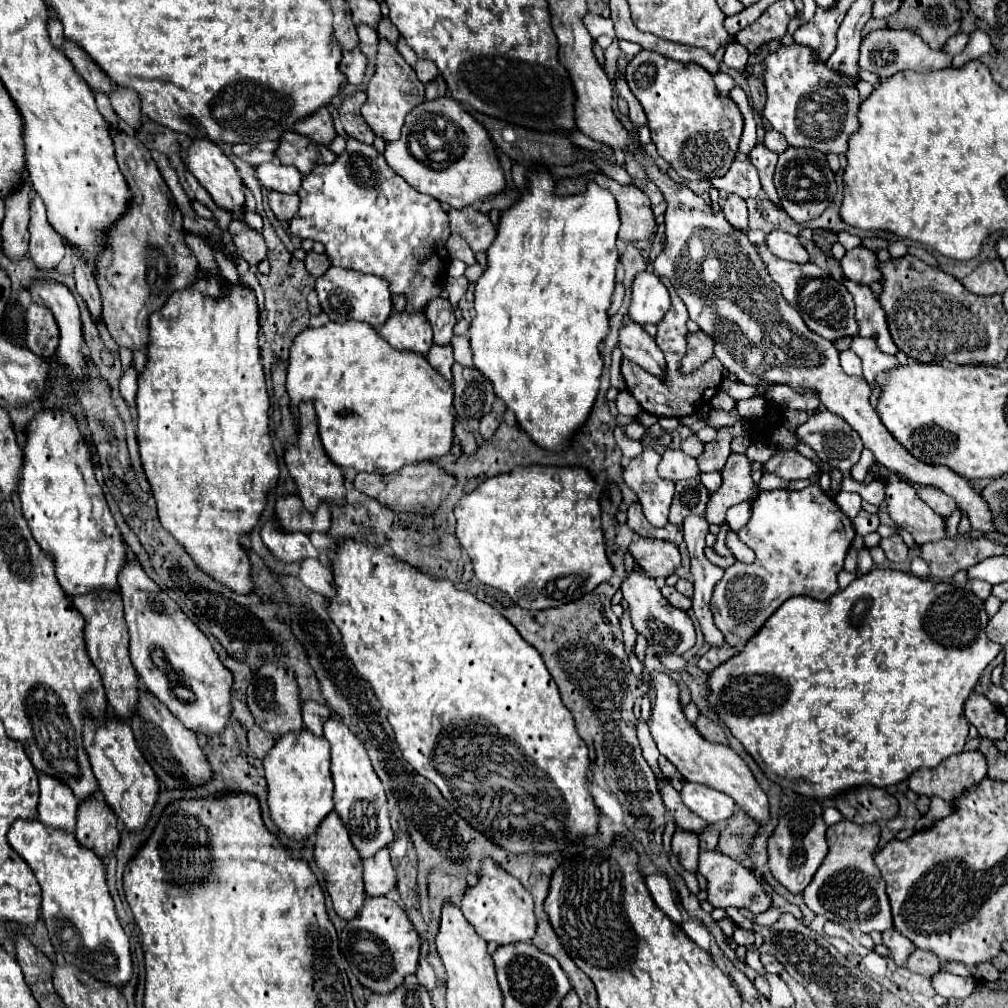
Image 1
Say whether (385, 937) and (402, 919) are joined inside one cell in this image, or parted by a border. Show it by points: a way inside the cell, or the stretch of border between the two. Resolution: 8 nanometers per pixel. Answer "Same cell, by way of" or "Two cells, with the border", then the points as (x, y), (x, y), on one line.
Same cell, by way of (396, 937)

